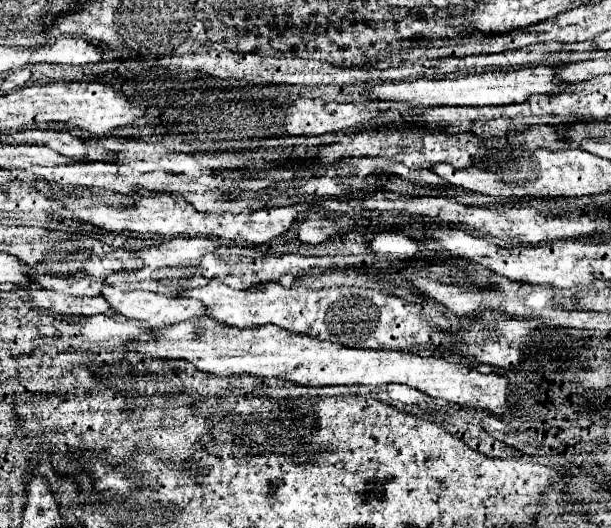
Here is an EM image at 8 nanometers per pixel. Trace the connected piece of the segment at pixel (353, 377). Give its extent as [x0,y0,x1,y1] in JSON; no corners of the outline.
[126,317,508,415]

